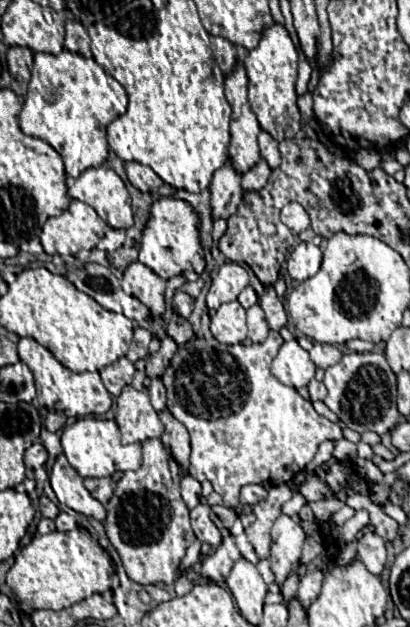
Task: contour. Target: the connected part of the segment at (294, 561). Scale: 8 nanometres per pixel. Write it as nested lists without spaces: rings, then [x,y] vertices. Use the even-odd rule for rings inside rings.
[[[280,515],[274,521],[270,563],[278,585],[284,585],[284,581],[296,573],[304,541],[306,533],[294,519],[290,519],[288,515]]]

